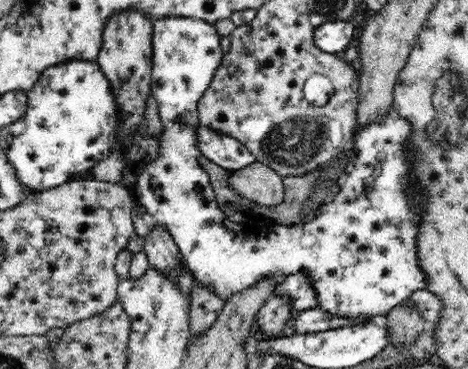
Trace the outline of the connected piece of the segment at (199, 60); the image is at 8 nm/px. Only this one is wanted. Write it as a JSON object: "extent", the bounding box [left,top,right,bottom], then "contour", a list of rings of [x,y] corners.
{"extent":[130,16,424,321],"contour":[[[167,16],[163,19],[153,20],[153,23],[151,95],[159,105],[159,116],[160,121],[163,123],[163,129],[160,130],[159,135],[159,153],[152,159],[151,163],[145,165],[145,169],[139,175],[133,178],[133,187],[131,187],[130,195],[132,197],[134,233],[145,240],[147,239],[145,235],[149,235],[149,231],[153,227],[164,227],[178,245],[180,255],[186,262],[186,267],[192,273],[194,280],[202,282],[202,285],[210,286],[210,289],[214,289],[214,293],[217,293],[225,301],[229,300],[233,293],[239,293],[241,289],[247,289],[248,286],[255,285],[260,278],[271,277],[274,274],[274,277],[284,279],[287,275],[303,273],[305,270],[306,273],[310,274],[310,281],[313,281],[314,290],[318,293],[318,307],[323,311],[327,310],[331,315],[339,318],[359,318],[363,316],[365,318],[375,318],[376,321],[378,318],[380,320],[385,318],[396,305],[403,304],[407,297],[411,297],[414,291],[424,288],[423,268],[419,266],[419,258],[417,258],[417,227],[419,227],[419,219],[421,219],[423,194],[410,185],[411,161],[413,161],[413,152],[411,152],[413,128],[411,128],[411,123],[403,120],[401,117],[392,117],[391,113],[388,112],[385,117],[382,117],[382,120],[367,124],[366,127],[357,131],[357,135],[354,137],[355,159],[353,166],[349,169],[348,175],[341,180],[339,192],[335,195],[333,201],[321,205],[319,213],[313,219],[307,221],[307,223],[292,224],[291,226],[273,223],[272,226],[265,226],[264,228],[258,228],[254,224],[248,226],[242,223],[235,223],[227,219],[226,215],[221,211],[214,189],[210,185],[209,175],[198,162],[198,157],[201,156],[197,148],[197,131],[200,124],[198,105],[199,101],[201,101],[201,96],[211,85],[211,81],[213,81],[213,77],[215,77],[219,64],[222,63],[224,57],[219,41],[219,33],[215,29],[215,25],[208,24],[207,21],[183,16]]]}

